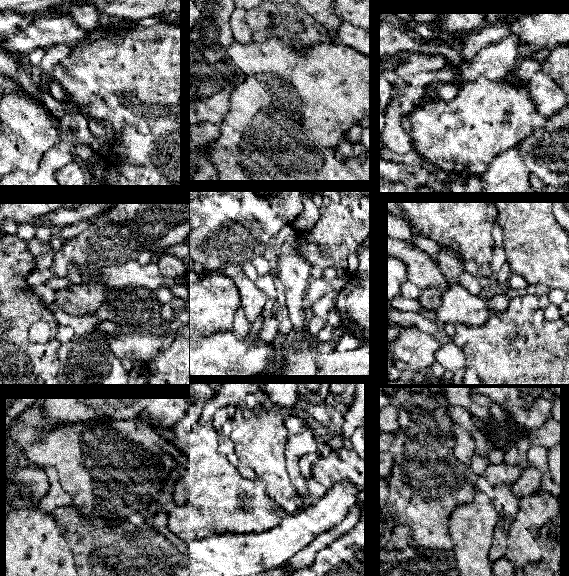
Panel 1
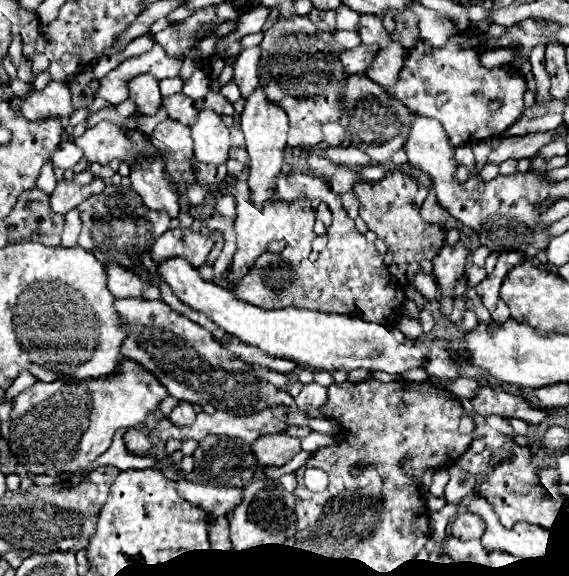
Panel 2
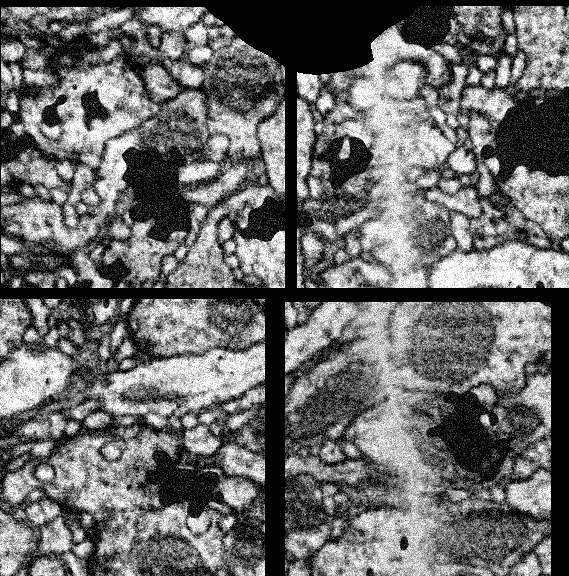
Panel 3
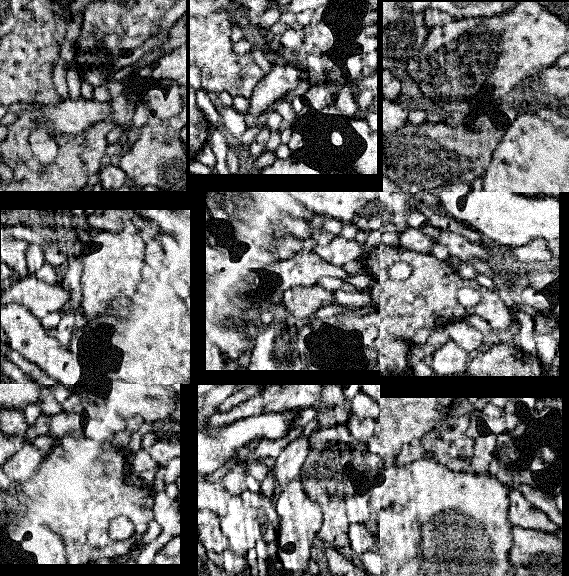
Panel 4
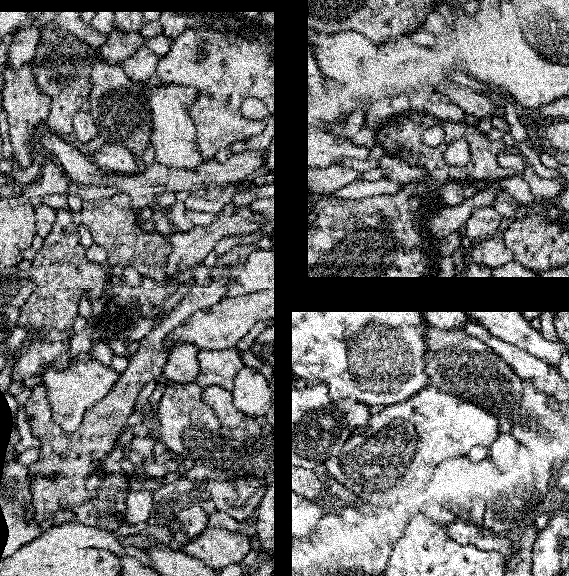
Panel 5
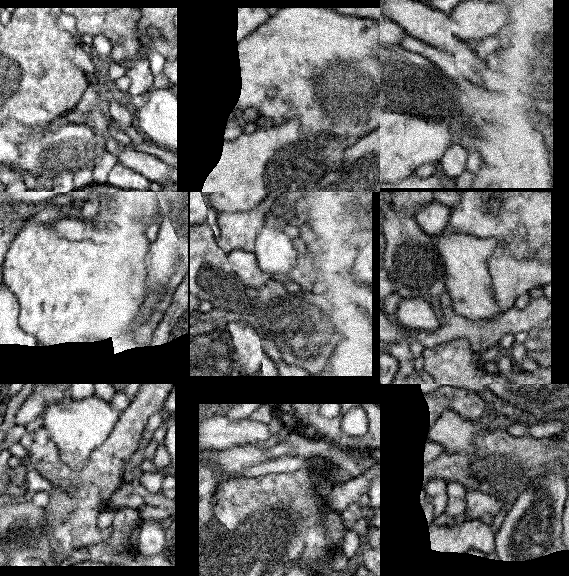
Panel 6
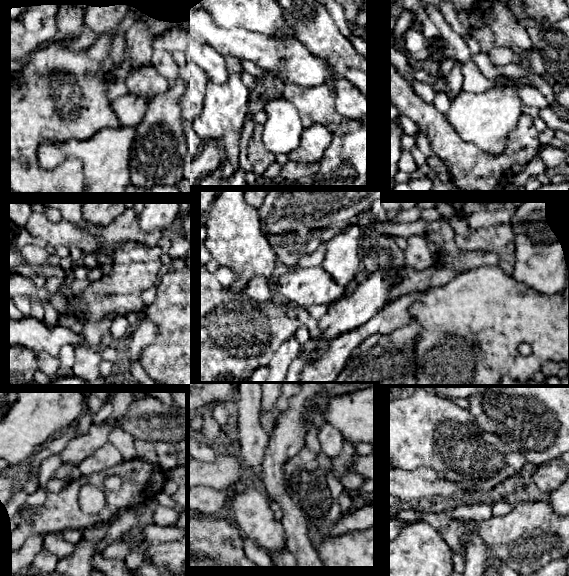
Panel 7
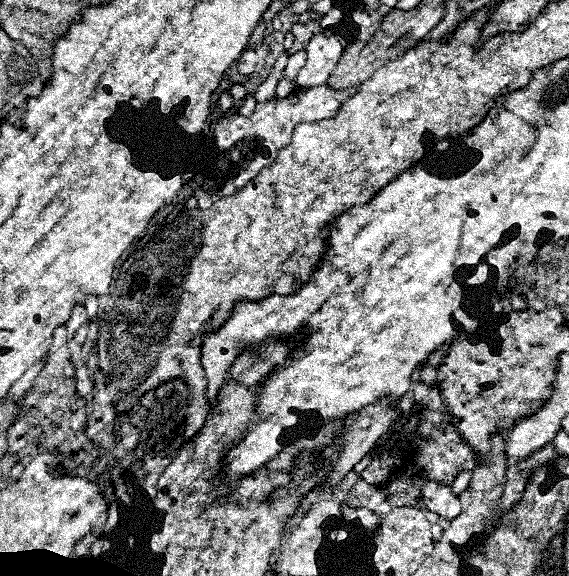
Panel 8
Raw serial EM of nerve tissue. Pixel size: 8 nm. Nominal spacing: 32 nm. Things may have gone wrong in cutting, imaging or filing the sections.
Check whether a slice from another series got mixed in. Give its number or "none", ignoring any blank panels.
8

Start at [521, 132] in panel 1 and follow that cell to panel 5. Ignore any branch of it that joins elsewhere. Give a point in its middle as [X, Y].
[228, 67]

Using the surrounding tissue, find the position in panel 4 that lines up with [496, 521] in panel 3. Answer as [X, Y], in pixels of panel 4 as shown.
[413, 145]

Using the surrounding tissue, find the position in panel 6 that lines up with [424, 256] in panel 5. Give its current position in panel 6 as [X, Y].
[328, 530]

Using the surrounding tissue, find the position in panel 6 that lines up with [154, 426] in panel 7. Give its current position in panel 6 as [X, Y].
[69, 155]

